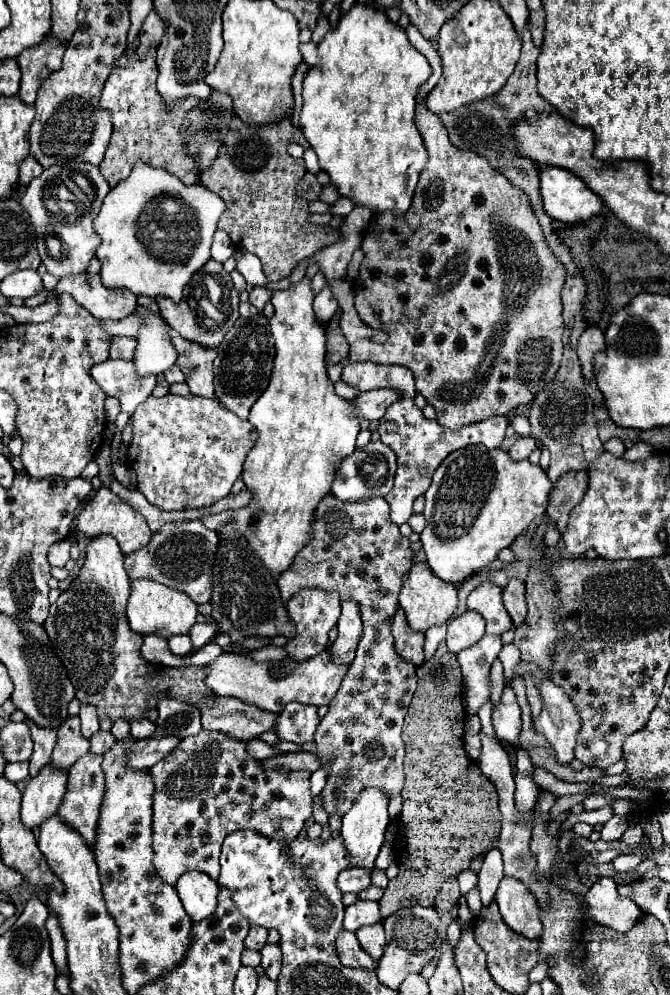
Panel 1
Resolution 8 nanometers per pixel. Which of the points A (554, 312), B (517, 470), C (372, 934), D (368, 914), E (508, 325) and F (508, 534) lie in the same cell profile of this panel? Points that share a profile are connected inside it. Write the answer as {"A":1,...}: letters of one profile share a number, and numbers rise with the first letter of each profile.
{"A":1,"B":2,"C":3,"D":4,"E":1,"F":2}

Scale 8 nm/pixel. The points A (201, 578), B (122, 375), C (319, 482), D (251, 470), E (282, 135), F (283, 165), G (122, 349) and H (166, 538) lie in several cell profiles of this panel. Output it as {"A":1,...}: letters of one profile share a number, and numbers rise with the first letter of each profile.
{"A":1,"B":2,"C":3,"D":3,"E":4,"F":4,"G":5,"H":1}

